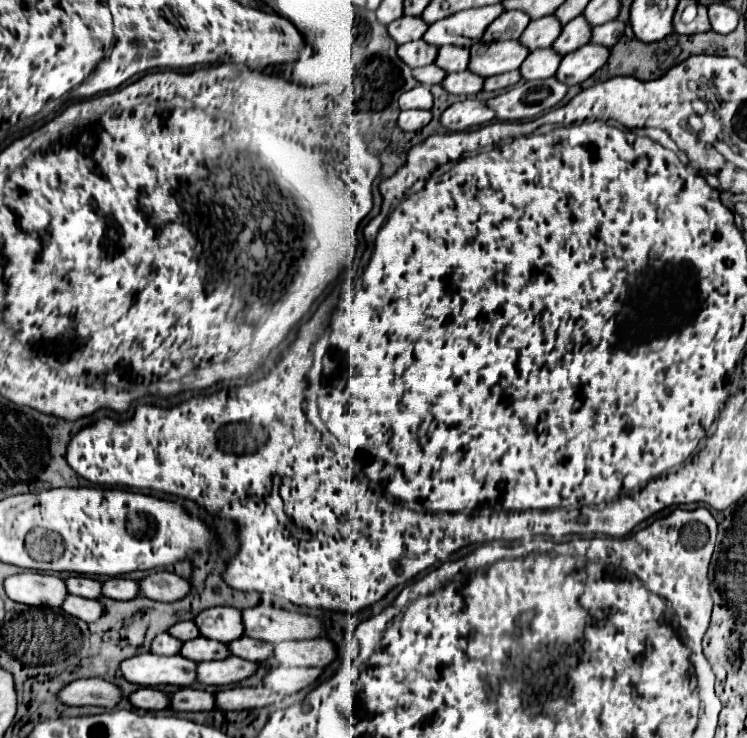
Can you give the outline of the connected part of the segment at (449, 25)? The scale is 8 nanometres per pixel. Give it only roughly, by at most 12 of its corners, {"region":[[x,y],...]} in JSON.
{"region":[[502,4],[458,12],[424,34],[428,44],[470,48]]}

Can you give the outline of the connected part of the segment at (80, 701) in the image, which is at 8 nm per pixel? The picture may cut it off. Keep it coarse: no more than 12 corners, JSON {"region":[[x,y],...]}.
{"region":[[102,678],[68,684],[60,700],[70,706],[120,704],[122,690]]}

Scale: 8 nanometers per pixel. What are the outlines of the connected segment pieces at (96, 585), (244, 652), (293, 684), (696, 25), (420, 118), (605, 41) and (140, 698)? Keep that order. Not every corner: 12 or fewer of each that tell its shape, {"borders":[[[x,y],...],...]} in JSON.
{"borders":[[[88,576],[66,580],[68,592],[82,598],[100,598],[102,582]],[[248,636],[228,644],[234,656],[264,662],[274,646]],[[274,668],[264,686],[296,694],[314,684],[322,668]],[[698,4],[698,16],[690,24],[680,20],[682,10],[674,14],[678,34],[700,34],[712,30],[706,6]],[[428,110],[400,112],[402,130],[420,130],[432,120]],[[622,20],[594,26],[592,44],[612,48],[622,36]],[[140,688],[128,700],[142,710],[168,710],[168,692]]]}

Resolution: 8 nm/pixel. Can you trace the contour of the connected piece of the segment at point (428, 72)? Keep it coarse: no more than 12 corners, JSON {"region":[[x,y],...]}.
{"region":[[436,64],[414,68],[414,78],[426,86],[440,84],[446,72]]}

